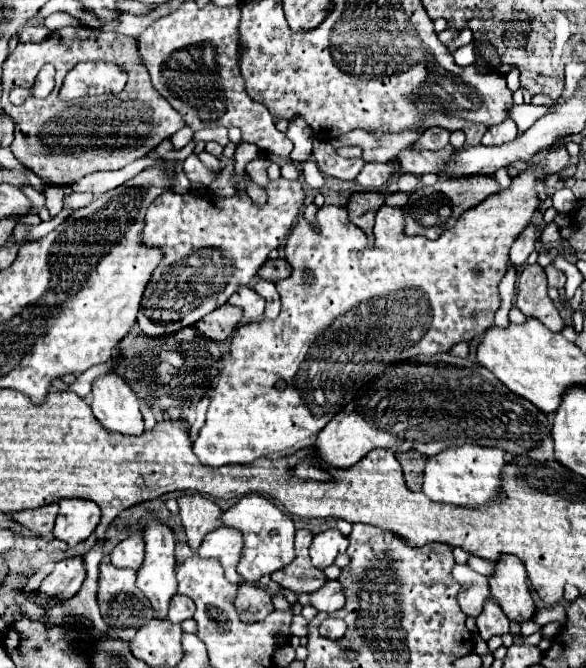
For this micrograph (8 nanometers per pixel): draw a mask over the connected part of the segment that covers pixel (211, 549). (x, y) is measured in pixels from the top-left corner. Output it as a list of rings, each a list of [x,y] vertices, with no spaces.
[[[221,525],[213,533],[209,533],[209,537],[205,537],[205,541],[199,547],[199,555],[219,559],[219,563],[225,569],[225,577],[231,583],[237,583],[237,581],[241,581],[241,577],[239,577],[235,567],[239,563],[241,549],[243,549],[241,531],[227,527],[227,525]]]

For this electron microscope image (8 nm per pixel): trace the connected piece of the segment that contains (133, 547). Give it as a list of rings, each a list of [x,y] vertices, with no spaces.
[[[141,533],[129,535],[111,553],[111,563],[115,567],[123,567],[123,569],[135,569],[137,571],[141,567],[143,559],[145,559],[145,541],[143,541]]]

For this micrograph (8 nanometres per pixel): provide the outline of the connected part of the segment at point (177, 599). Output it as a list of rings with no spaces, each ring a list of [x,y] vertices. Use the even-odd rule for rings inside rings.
[[[177,593],[171,599],[171,607],[169,607],[169,617],[167,619],[171,623],[183,623],[185,619],[191,619],[193,613],[195,613],[195,603],[189,597]]]

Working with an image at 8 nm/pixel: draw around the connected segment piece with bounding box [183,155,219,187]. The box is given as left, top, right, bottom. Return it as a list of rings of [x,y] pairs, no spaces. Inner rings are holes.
[[[191,155],[191,157],[187,157],[187,159],[183,161],[183,171],[185,171],[187,179],[189,179],[193,185],[205,185],[205,187],[209,187],[209,185],[217,179],[217,175],[219,175],[219,171],[207,169],[207,167],[197,159],[197,155]]]

